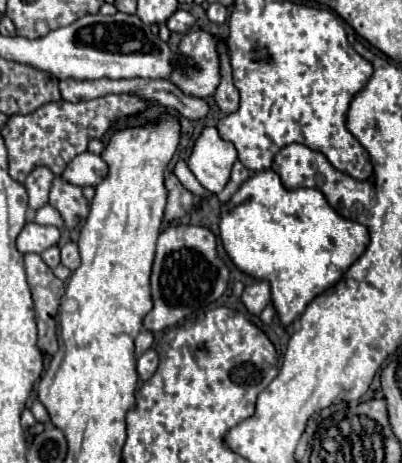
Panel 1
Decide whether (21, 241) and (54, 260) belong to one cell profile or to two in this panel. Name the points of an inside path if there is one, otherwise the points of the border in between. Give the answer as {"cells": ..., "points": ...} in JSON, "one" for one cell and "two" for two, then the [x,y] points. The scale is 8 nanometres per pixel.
{"cells":"two","points":[[40,254],[44,252],[44,250],[47,250],[52,246],[60,245]]}

